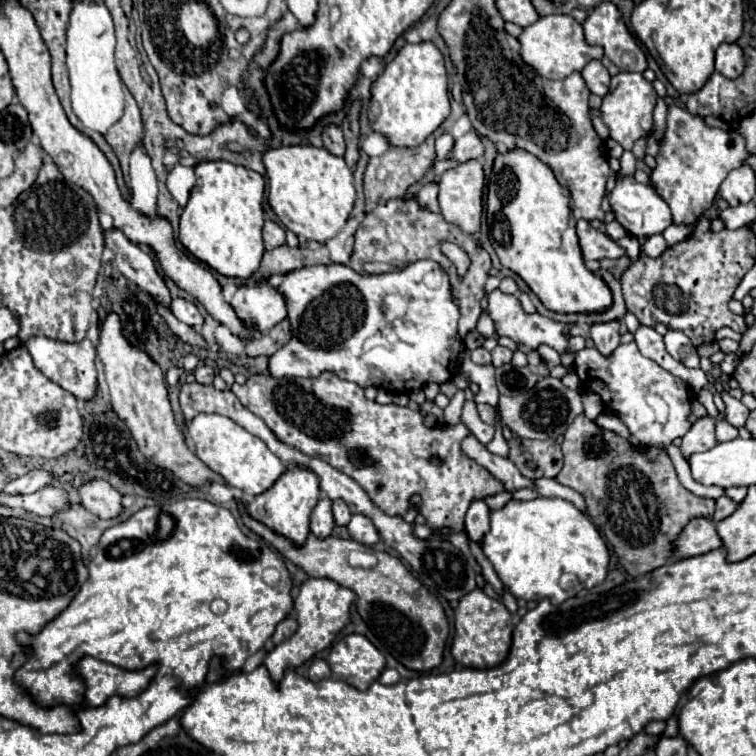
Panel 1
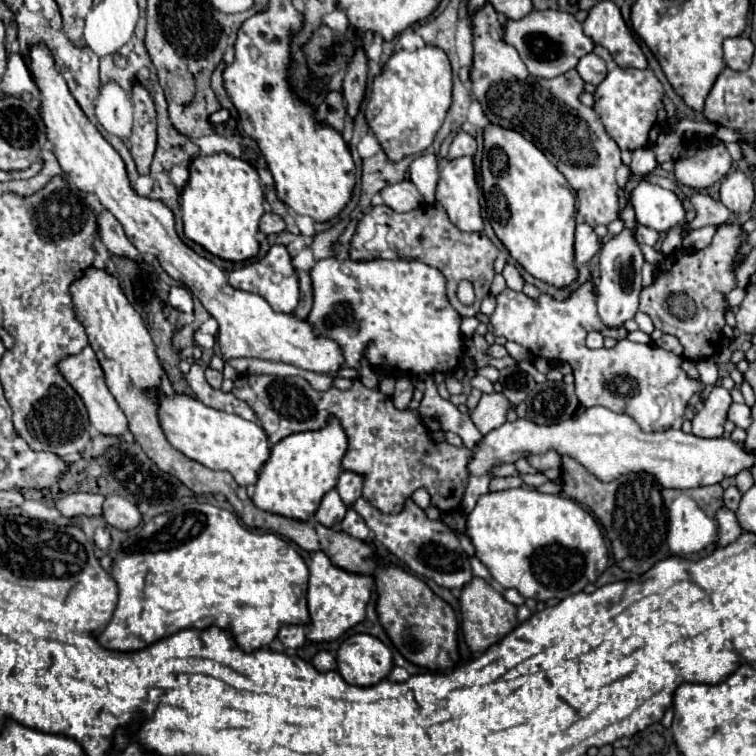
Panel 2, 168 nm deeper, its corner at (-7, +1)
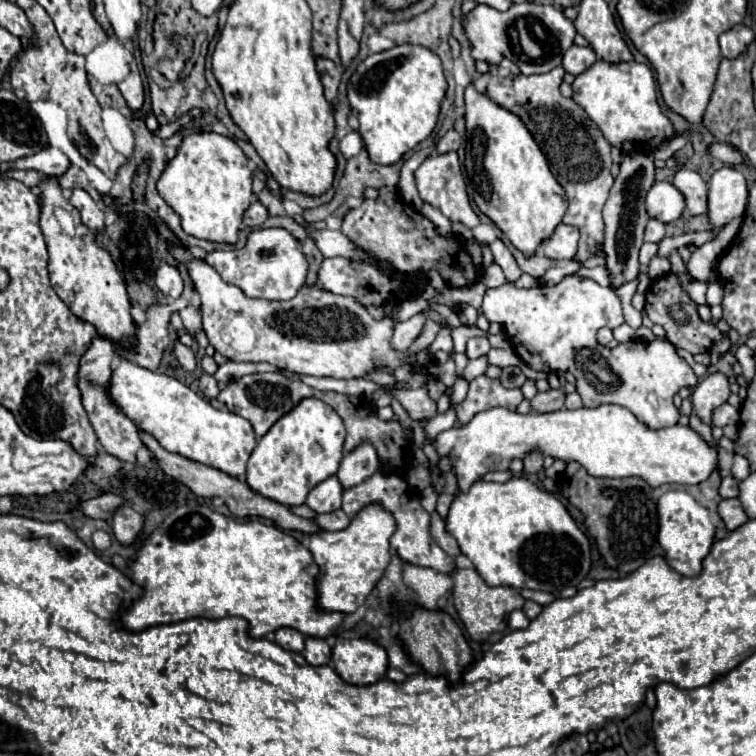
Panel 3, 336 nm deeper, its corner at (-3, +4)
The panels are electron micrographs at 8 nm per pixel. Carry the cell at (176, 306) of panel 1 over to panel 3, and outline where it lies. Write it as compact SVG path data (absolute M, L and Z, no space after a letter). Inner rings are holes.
M162 264L158 270L156 270L156 286L158 290L168 296L168 298L178 298L182 294L182 278L180 278L180 272L176 270L176 266L168 266L168 264Z

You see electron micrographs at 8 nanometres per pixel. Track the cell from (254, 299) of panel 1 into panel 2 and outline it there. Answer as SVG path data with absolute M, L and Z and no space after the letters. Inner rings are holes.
M272 245L262 259L252 261L252 263L240 267L240 269L230 271L228 273L228 283L234 289L250 291L250 293L256 293L256 295L264 297L272 305L272 309L280 311L280 313L292 313L298 305L298 297L300 297L298 273L292 265L292 257L290 257L288 249L284 245Z

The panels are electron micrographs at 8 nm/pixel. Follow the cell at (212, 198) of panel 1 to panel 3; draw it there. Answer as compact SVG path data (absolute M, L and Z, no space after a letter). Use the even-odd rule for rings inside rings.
M216 132L188 134L156 184L160 196L182 220L184 232L220 244L236 244L242 214L252 200L252 170L240 146Z

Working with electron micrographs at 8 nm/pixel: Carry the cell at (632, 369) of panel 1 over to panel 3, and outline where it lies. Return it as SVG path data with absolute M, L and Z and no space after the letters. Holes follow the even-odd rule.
M568 274L552 288L544 284L528 290L520 290L514 284L488 288L482 314L504 328L514 348L526 348L532 356L542 358L542 366L532 368L540 372L564 368L574 374L576 392L582 396L586 408L598 406L600 402L624 406L650 430L674 426L680 412L672 398L680 388L694 388L698 384L696 374L670 342L622 342L612 350L596 344L596 332L602 326L620 326L624 316L614 290L600 286L592 278Z

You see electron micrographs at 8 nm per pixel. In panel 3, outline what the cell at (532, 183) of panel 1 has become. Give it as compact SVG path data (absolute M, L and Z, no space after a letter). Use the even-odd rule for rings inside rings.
M472 86L466 88L466 134L468 134L468 144L466 144L464 166L474 190L474 202L526 258L534 256L536 248L554 234L556 226L562 222L566 214L568 202L564 196L560 196L566 194L564 188L550 172L546 156L542 154L542 150L534 142L526 126L520 122L520 118L508 114L508 110L500 110L500 106L496 106L484 94L476 92Z

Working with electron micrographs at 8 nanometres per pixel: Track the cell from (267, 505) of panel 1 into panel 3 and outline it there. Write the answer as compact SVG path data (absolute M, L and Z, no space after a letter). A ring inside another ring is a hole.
M306 398L258 440L258 446L248 460L248 486L256 494L288 508L302 506L316 484L336 474L344 456L344 438L346 428L344 422L340 422L340 416L328 404Z

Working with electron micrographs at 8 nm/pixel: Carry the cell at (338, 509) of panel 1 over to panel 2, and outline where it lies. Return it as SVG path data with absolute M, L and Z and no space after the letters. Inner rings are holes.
M342 471L336 489L338 489L342 501L346 505L352 505L352 501L356 501L362 495L362 485L364 485L364 477L360 477L358 473Z

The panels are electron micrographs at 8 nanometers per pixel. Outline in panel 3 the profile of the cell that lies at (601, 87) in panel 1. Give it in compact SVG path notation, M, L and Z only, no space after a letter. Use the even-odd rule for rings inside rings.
M574 44L574 46L564 54L562 66L564 66L564 70L566 70L568 74L578 76L578 74L586 72L596 60L598 60L598 58L596 58L596 54L594 54L592 48L580 48L580 46Z

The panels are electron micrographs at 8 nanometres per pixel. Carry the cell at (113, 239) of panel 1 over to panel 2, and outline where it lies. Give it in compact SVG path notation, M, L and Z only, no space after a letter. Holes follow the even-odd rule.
M100 211L96 213L96 223L98 223L98 237L108 247L110 253L142 261L138 249L128 241L122 225L114 219L114 215L110 215L108 211Z

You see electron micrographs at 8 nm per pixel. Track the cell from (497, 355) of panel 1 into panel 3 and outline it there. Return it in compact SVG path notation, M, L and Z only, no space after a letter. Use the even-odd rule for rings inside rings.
M470 338L468 346L466 346L466 356L468 358L480 358L480 356L486 356L488 350L490 350L488 338Z

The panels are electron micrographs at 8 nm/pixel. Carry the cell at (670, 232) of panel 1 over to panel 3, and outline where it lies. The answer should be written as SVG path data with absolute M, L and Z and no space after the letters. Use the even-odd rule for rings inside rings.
M678 170L672 184L682 192L690 216L700 216L708 212L708 184L698 172Z

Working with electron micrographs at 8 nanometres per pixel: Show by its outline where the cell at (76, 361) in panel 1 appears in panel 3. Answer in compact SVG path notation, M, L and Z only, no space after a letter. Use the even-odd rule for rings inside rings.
M96 336L92 340L92 344L88 346L88 350L84 352L84 356L80 358L80 368L78 368L78 388L82 392L82 404L84 410L88 412L90 424L102 444L102 448L124 460L124 462L136 462L136 452L138 448L142 448L142 440L138 436L138 426L112 402L108 390L110 390L110 378L112 378L112 364L116 364L118 354L116 354L116 346L100 336Z

